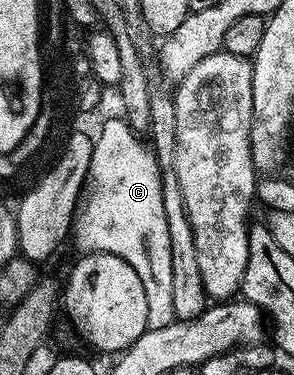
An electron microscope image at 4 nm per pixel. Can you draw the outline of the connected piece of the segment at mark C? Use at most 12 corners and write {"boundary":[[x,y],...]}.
{"boundary":[[123,118],[95,136],[72,220],[80,255],[138,273],[146,321],[176,319],[164,176]]}

